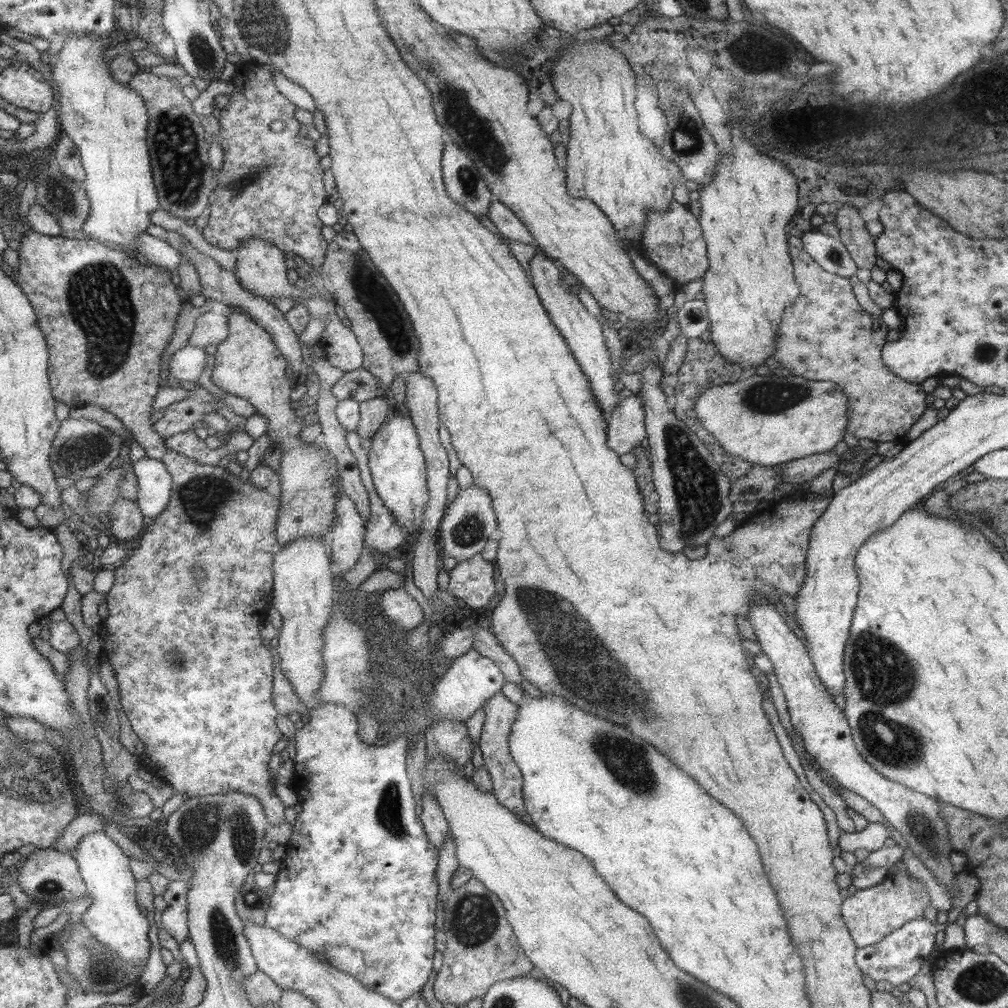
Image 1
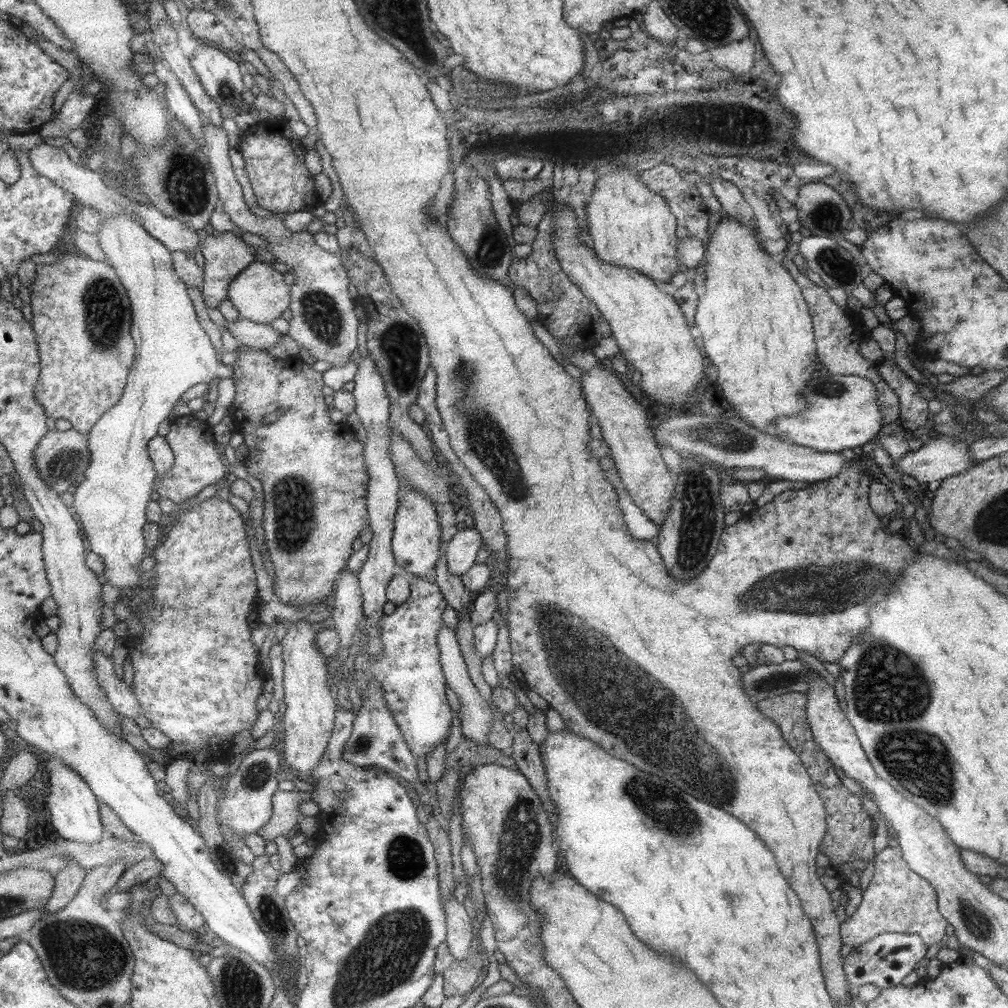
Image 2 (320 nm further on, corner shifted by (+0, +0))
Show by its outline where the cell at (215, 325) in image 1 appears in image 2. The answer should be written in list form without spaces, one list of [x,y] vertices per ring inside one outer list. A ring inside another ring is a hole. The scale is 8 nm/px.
[[[242,318],[236,322],[227,322],[225,330],[231,331],[244,346],[259,350],[268,351],[281,342],[282,338],[282,334],[270,328],[269,325],[259,325]]]

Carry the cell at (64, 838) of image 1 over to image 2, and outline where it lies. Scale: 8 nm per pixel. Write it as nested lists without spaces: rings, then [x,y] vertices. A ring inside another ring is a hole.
[[[70,862],[66,868],[62,868],[62,871],[55,878],[56,886],[47,902],[47,914],[63,910],[74,900],[86,879],[87,873],[87,870],[78,864],[74,864],[74,862]]]

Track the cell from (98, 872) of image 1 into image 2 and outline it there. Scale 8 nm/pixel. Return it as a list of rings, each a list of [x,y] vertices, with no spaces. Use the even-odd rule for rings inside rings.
[[[45,752],[41,756],[42,766],[48,771],[47,782],[50,789],[49,795],[43,798],[46,800],[44,807],[50,812],[50,822],[58,834],[64,839],[90,845],[99,842],[107,830],[100,813],[101,802],[92,787],[76,770],[66,762],[60,761],[60,758]]]

